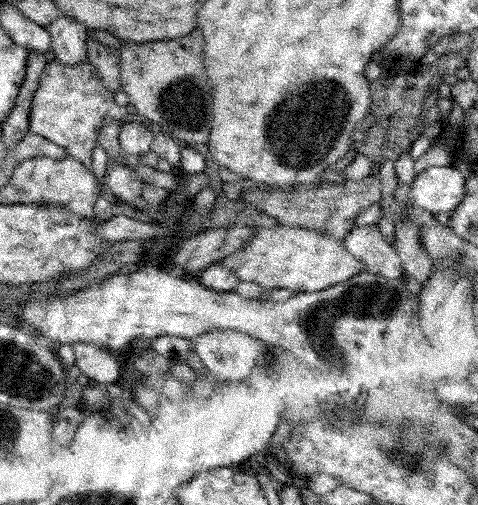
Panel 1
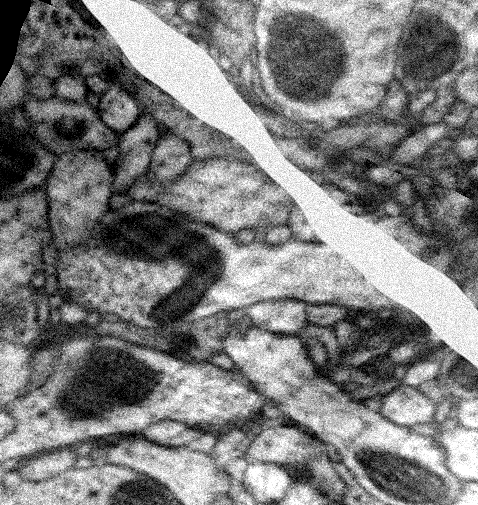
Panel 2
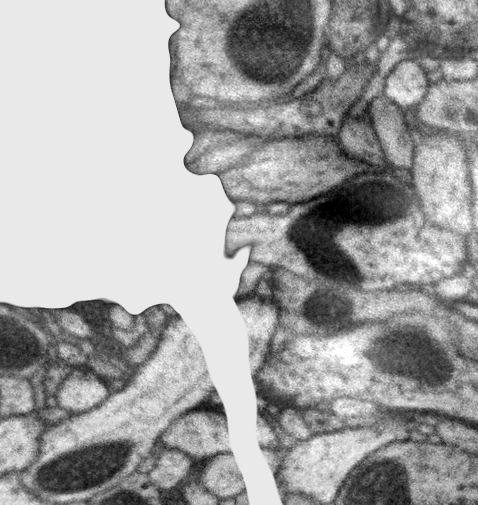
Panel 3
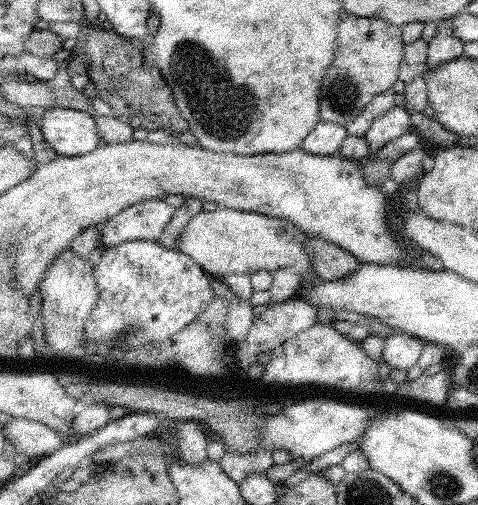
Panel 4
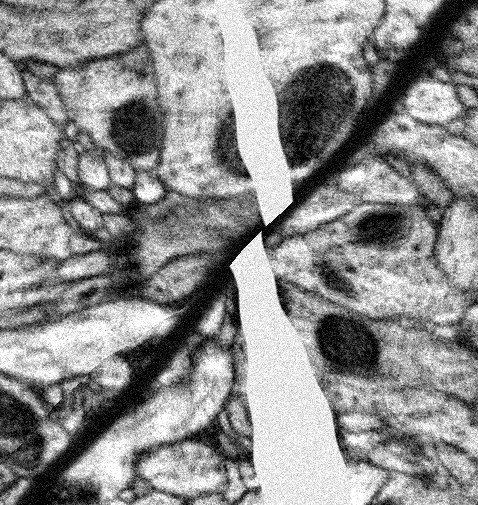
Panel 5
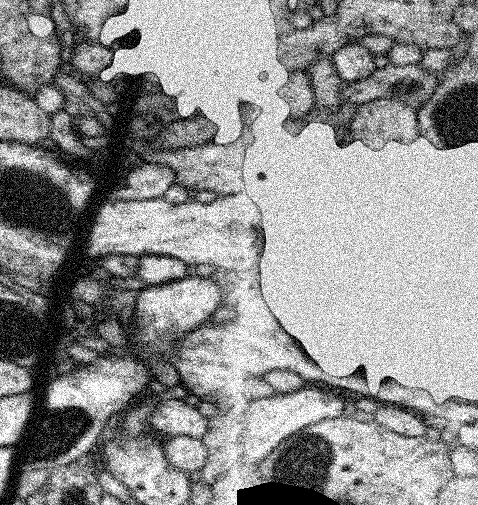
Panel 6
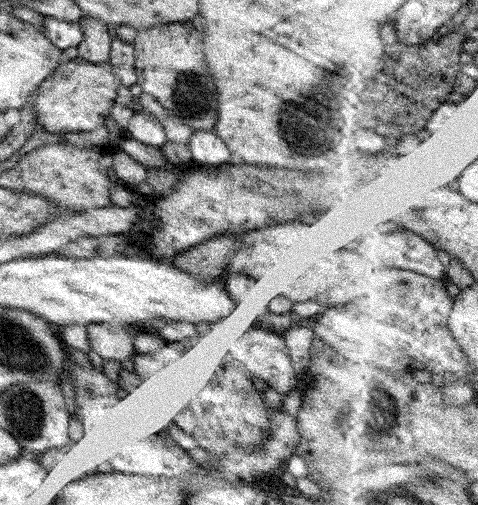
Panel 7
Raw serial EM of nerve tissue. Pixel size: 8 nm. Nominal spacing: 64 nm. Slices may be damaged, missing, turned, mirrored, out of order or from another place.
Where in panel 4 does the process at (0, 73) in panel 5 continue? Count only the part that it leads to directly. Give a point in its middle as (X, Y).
(443, 47)

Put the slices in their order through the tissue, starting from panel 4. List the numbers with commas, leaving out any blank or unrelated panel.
4, 7, 5, 1, 3, 2, 6

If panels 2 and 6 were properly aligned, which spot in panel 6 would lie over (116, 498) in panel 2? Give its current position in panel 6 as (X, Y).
(327, 453)

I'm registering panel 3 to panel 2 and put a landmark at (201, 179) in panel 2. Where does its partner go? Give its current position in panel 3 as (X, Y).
(330, 150)

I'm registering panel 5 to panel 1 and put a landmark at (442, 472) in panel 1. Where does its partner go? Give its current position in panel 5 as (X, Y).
(457, 406)

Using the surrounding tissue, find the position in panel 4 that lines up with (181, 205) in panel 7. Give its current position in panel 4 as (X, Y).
(350, 197)

